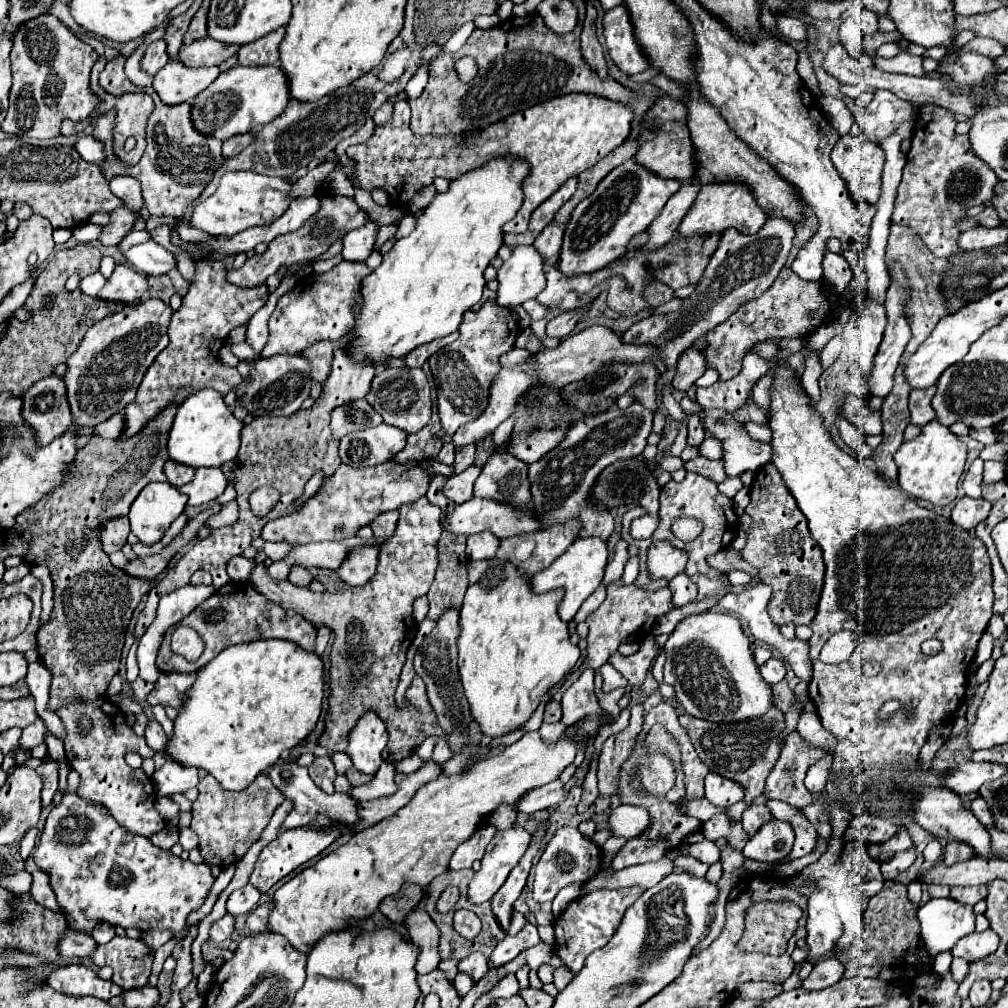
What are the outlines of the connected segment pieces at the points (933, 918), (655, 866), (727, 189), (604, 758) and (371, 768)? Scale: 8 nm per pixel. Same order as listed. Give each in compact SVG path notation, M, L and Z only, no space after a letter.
M936 898L928 900L920 910L918 910L918 920L920 920L920 950L918 950L918 962L920 964L930 964L940 952L952 950L952 946L962 938L974 932L974 922L976 914L972 912L972 906L960 904L952 898Z
M662 858L656 862L630 866L630 868L618 870L614 874L598 872L594 878L584 882L582 890L594 892L594 890L612 890L612 888L622 888L622 886L640 886L640 888L648 890L648 888L656 886L660 880L664 880L666 874L672 874L672 870L674 870L674 862L668 858Z
M726 182L726 184L704 184L698 190L698 196L694 204L690 206L688 214L678 226L678 236L680 238L690 238L690 236L710 236L710 234L724 234L726 230L734 228L742 234L756 234L762 224L768 220L766 212L754 204L756 198L752 192L738 182Z
M642 704L632 706L630 724L616 736L610 736L604 742L600 760L598 760L598 792L604 798L612 798L618 794L618 774L624 760L634 752L636 738L644 724L644 710Z
M366 712L350 732L346 754L352 758L354 768L374 776L382 764L382 750L388 742L388 732L374 712Z

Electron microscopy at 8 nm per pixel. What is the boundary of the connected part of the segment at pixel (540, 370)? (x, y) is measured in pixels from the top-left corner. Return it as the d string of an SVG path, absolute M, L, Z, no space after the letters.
M604 326L584 328L578 334L564 338L558 348L554 348L554 350L544 348L544 350L536 352L536 356L532 356L532 360L528 360L526 364L520 364L518 368L502 368L498 372L498 376L494 378L494 384L490 386L490 400L488 400L486 412L482 416L478 416L478 420L458 428L458 432L452 436L452 440L454 440L456 448L460 448L464 444L484 438L486 432L496 430L508 416L512 416L514 404L518 404L518 396L522 396L522 392L528 392L534 384L538 384L538 380L542 380L542 384L550 384L550 388L564 388L566 384L582 380L586 374L600 370L602 364L646 362L648 358L658 358L658 350L654 346L624 344L622 338L618 338L610 328L604 328Z

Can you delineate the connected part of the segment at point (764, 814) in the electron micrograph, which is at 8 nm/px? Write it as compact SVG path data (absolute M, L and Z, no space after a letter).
M748 806L744 810L744 816L742 816L742 828L754 836L754 830L758 830L762 824L766 824L766 820L772 820L772 814L768 810L768 806Z

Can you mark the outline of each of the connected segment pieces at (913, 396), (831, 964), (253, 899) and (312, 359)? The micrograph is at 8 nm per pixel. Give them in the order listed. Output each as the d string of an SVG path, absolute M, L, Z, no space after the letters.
M934 386L928 388L928 390L912 390L910 392L908 406L910 406L910 412L912 412L912 424L924 426L924 424L928 424L930 420L936 418L934 408L932 408L934 392L936 392Z
M824 958L814 964L814 970L802 982L802 986L806 986L808 990L820 990L836 984L842 978L842 974L844 974L844 966L836 958Z
M246 884L244 888L234 890L234 892L230 894L226 908L228 908L228 912L230 912L230 914L234 914L234 916L248 914L248 912L252 912L252 910L256 908L258 898L260 898L258 888L254 888L252 884Z
M318 342L300 354L310 362L310 376L320 384L324 384L330 374L332 352L334 352L334 342Z

